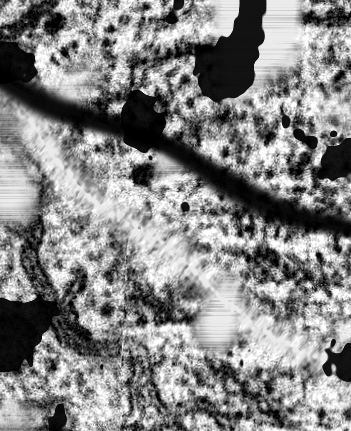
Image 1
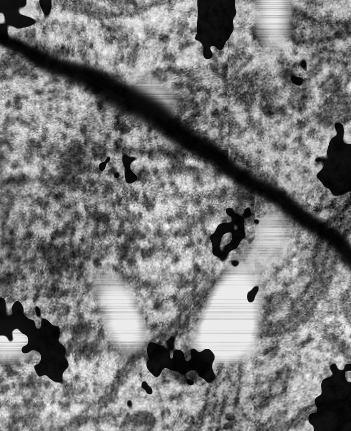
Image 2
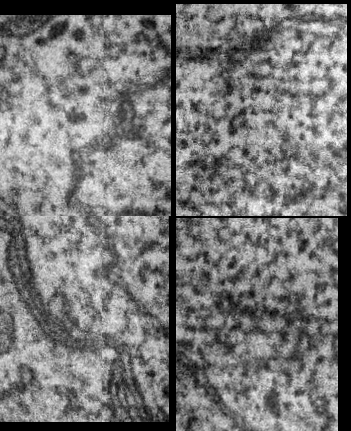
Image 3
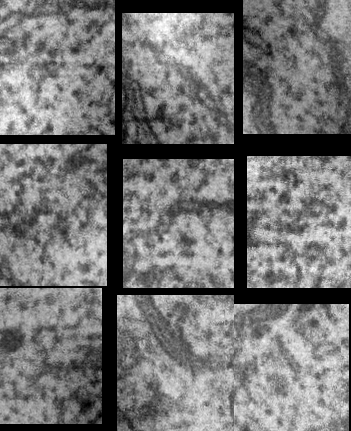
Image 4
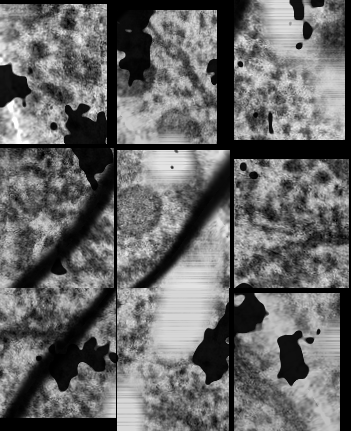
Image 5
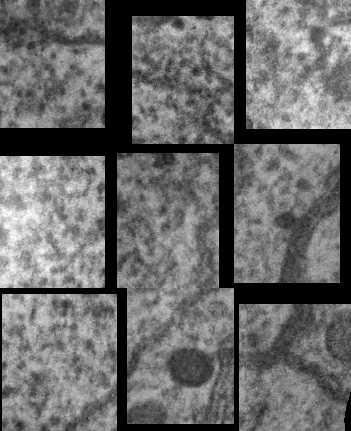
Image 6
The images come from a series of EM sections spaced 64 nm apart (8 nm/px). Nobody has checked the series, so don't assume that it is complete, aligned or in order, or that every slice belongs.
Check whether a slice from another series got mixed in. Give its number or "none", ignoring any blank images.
none

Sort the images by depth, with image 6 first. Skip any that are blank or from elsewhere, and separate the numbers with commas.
6, 5, 2, 3, 4, 1

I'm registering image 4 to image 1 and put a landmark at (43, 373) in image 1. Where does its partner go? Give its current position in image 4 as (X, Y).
(147, 386)

